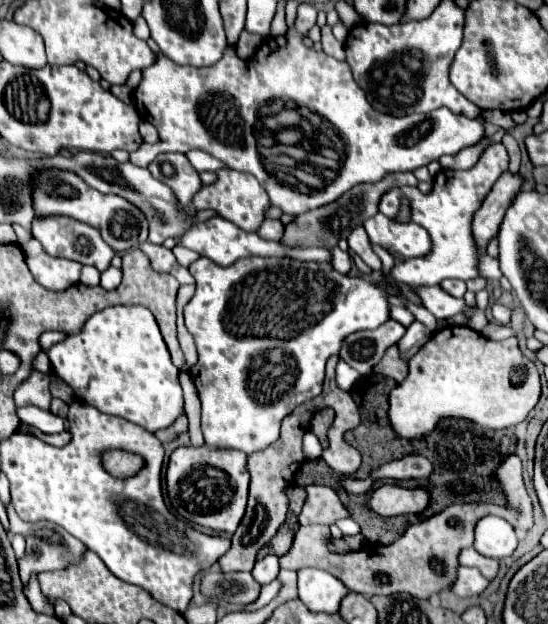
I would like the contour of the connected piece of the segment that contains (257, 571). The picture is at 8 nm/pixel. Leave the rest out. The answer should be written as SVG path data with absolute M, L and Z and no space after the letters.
M269 554L269 556L265 556L263 560L259 560L259 562L255 564L255 568L253 568L253 578L255 578L259 584L269 584L271 580L277 578L279 570L281 570L281 568L279 568L279 556Z

